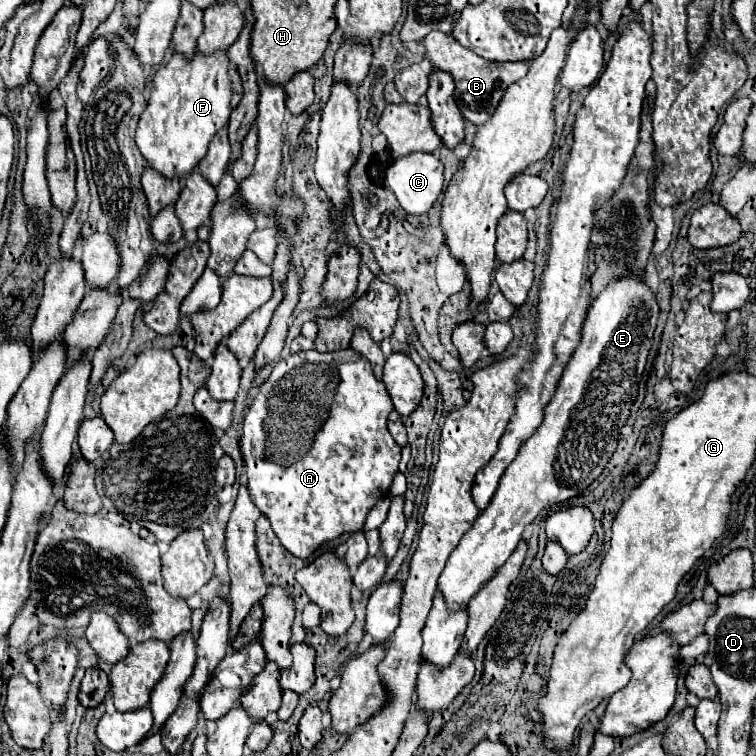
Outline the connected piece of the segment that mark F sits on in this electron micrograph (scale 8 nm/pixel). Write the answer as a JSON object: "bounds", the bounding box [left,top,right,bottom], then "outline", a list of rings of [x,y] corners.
{"bounds":[135,52,233,178],"outline":[[[175,52],[173,58],[155,72],[151,80],[151,96],[137,124],[135,138],[151,168],[167,178],[185,176],[195,170],[207,154],[215,132],[229,124],[229,102],[233,92],[227,68],[227,52],[213,52],[209,56],[195,52],[193,58],[185,58],[181,52]]]}

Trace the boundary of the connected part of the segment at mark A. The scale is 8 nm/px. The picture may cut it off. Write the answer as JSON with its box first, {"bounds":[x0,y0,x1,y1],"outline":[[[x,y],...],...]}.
{"bounds":[241,348,401,558],"outline":[[[353,348],[347,350],[335,350],[335,352],[317,352],[317,350],[307,350],[307,352],[297,352],[291,354],[285,360],[279,360],[273,366],[271,376],[259,386],[259,392],[253,400],[253,404],[249,406],[245,420],[243,420],[243,438],[241,438],[241,454],[243,460],[247,464],[247,478],[249,478],[249,492],[251,492],[251,500],[253,504],[261,510],[261,514],[265,514],[271,522],[273,532],[277,534],[277,538],[281,540],[283,548],[287,552],[291,552],[297,558],[309,558],[323,542],[339,538],[341,534],[353,534],[363,530],[365,526],[365,518],[369,514],[369,510],[383,498],[389,494],[393,476],[397,472],[399,466],[399,458],[401,458],[401,446],[395,444],[395,440],[391,440],[391,434],[387,432],[387,416],[393,410],[393,402],[385,390],[385,384],[381,380],[375,378],[371,362],[367,358],[363,358],[359,352],[355,352]]]}

